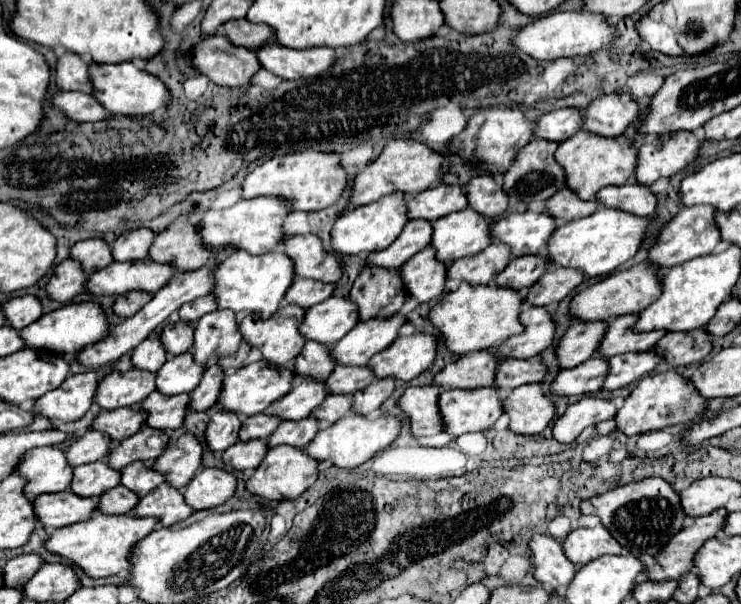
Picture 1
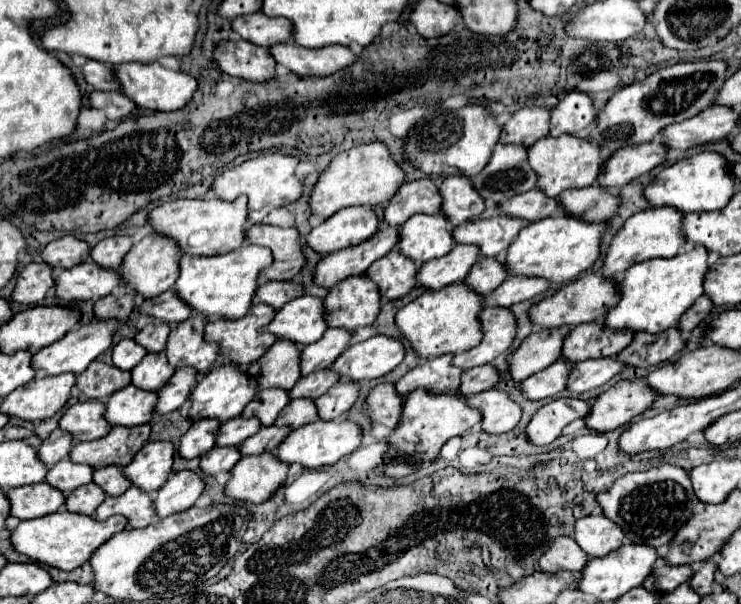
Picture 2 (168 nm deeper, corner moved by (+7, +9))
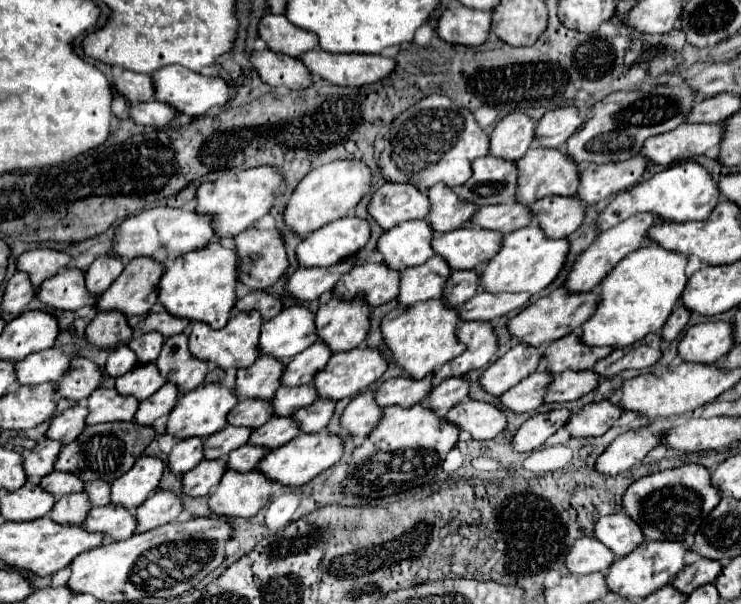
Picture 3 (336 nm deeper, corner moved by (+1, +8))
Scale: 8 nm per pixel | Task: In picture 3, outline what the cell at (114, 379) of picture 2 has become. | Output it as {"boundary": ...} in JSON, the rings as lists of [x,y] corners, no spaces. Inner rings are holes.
{"boundary":[[[77,359],[77,363],[73,363],[73,371],[71,375],[65,375],[65,379],[61,379],[57,383],[57,391],[61,397],[83,403],[85,399],[89,399],[89,395],[101,387],[103,375],[99,371],[99,367],[91,361],[91,359]]]}

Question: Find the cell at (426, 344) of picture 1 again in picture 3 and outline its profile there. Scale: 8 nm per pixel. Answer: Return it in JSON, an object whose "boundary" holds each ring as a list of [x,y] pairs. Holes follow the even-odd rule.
{"boundary":[[[357,347],[351,351],[341,351],[335,353],[329,363],[325,365],[323,371],[317,373],[315,377],[315,387],[317,391],[321,391],[319,397],[329,397],[329,399],[343,399],[343,397],[351,397],[363,389],[367,389],[369,385],[373,385],[377,379],[381,379],[381,375],[387,371],[387,357],[379,351],[379,349],[371,349],[371,347]]]}

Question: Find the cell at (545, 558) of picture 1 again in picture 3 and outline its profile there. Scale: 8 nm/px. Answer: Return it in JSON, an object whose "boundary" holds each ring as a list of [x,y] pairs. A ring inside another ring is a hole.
{"boundary":[[[581,537],[573,543],[565,557],[565,567],[573,575],[589,575],[595,571],[607,571],[615,555],[597,539]]]}

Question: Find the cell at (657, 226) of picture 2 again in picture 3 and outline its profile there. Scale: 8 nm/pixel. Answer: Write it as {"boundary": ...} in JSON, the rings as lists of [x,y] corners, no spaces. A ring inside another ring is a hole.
{"boundary":[[[637,213],[637,215],[621,221],[617,227],[611,227],[611,229],[603,231],[595,239],[595,243],[587,251],[583,251],[581,257],[575,261],[575,265],[573,265],[573,269],[571,269],[571,273],[567,277],[565,287],[569,291],[575,291],[575,293],[579,293],[579,291],[593,291],[609,275],[609,271],[613,271],[615,265],[625,259],[625,255],[629,255],[631,251],[637,251],[641,247],[653,245],[649,241],[649,237],[647,237],[647,231],[653,225],[657,225],[657,223],[661,223],[661,221],[657,221],[657,215],[653,215],[653,213]]]}

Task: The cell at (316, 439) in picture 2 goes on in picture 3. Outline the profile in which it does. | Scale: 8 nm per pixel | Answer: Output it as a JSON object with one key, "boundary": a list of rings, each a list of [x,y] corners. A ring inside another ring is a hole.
{"boundary":[[[327,431],[301,433],[297,435],[297,439],[291,439],[289,443],[285,443],[285,447],[277,447],[269,451],[257,469],[261,469],[261,473],[273,481],[279,481],[289,487],[301,487],[313,477],[317,477],[319,473],[323,473],[325,469],[331,469],[335,463],[339,463],[339,459],[343,457],[343,449],[345,449],[343,439]]]}

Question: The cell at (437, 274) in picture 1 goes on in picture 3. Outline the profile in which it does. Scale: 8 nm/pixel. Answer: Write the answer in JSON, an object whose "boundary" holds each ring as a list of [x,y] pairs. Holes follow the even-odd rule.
{"boundary":[[[363,263],[357,265],[337,287],[333,289],[333,295],[337,297],[357,297],[363,295],[367,303],[373,307],[393,301],[399,295],[401,287],[401,273],[391,269],[385,263]]]}

